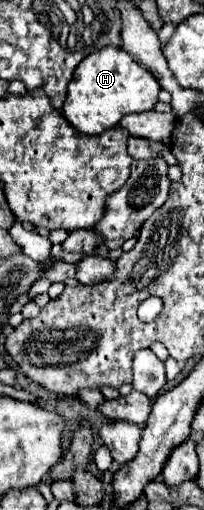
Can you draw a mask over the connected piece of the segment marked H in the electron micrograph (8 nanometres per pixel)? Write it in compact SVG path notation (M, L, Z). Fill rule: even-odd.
M102 48L100 52L92 52L92 56L86 56L78 66L76 72L68 84L68 96L62 106L64 118L82 134L100 134L108 128L114 128L122 116L132 114L132 112L144 112L154 108L158 100L160 84L152 74L148 74L144 68L140 68L138 62L134 62L128 52L122 48Z

